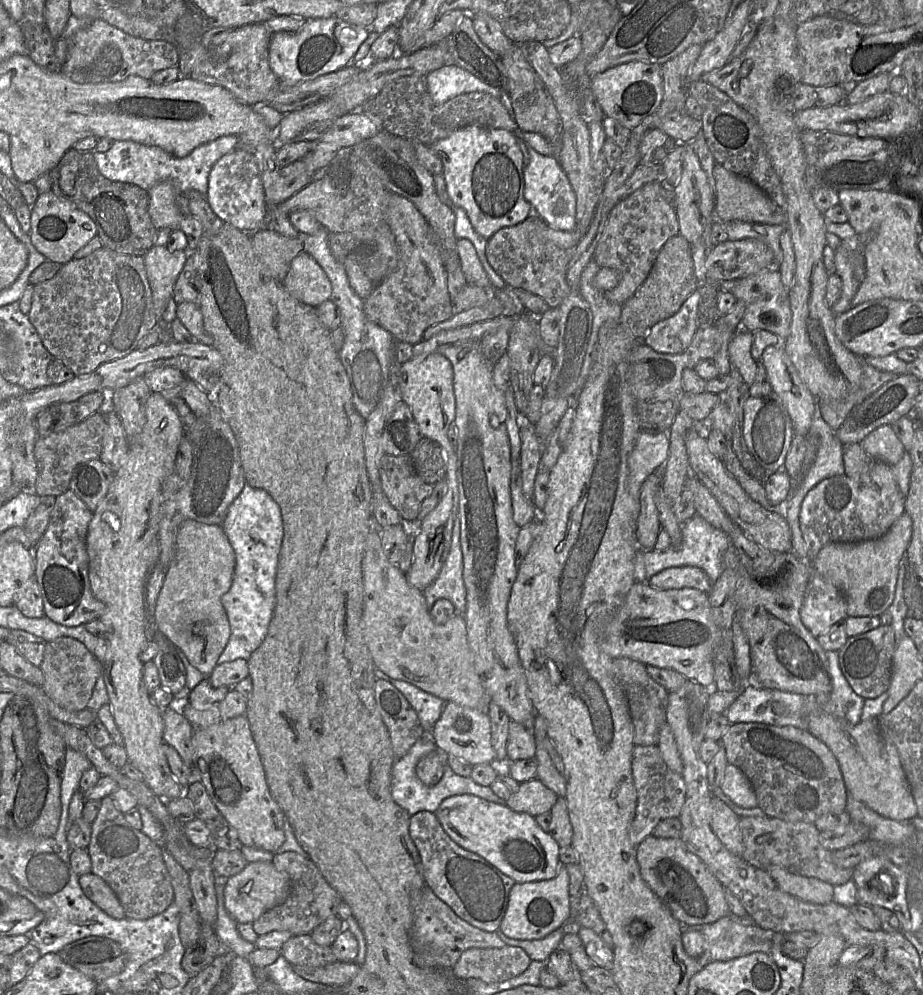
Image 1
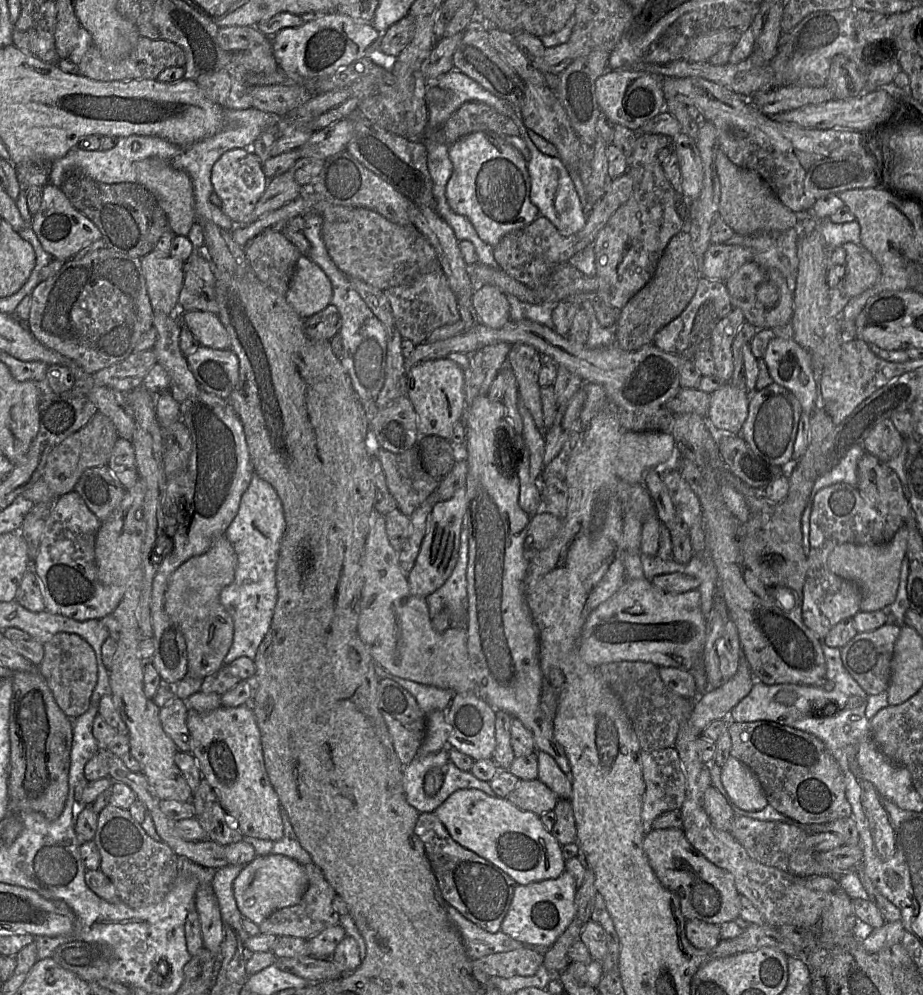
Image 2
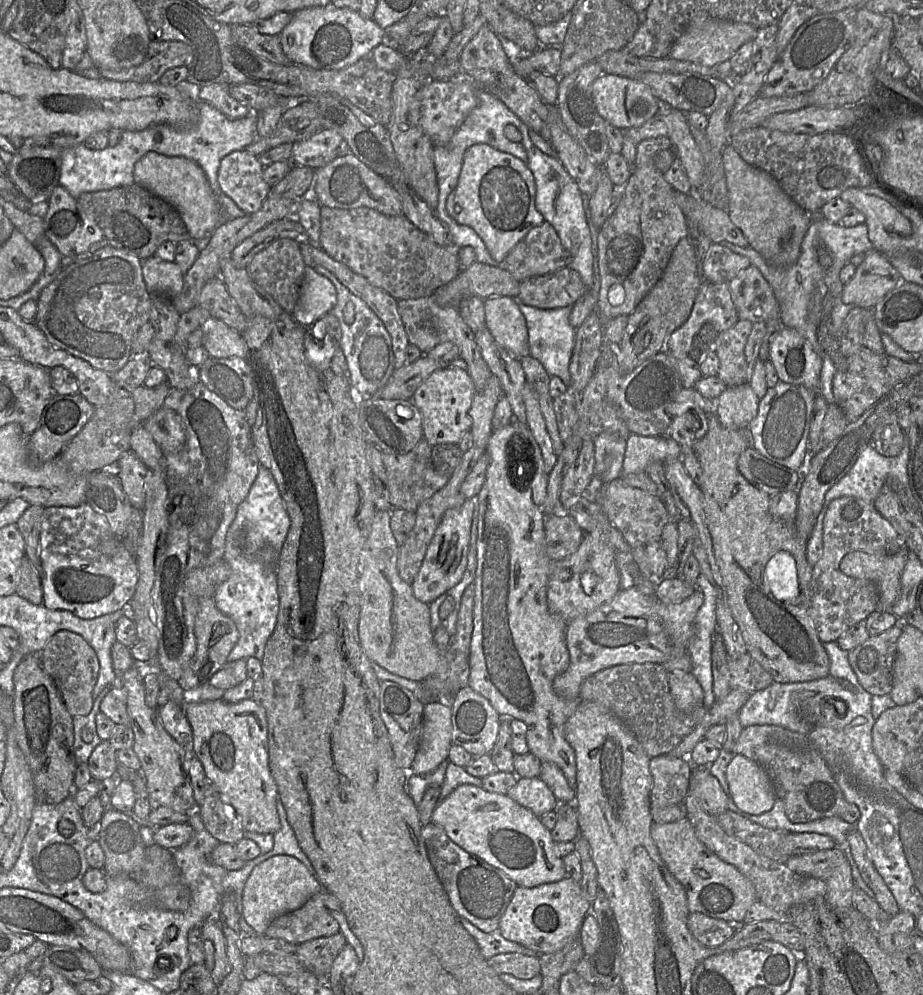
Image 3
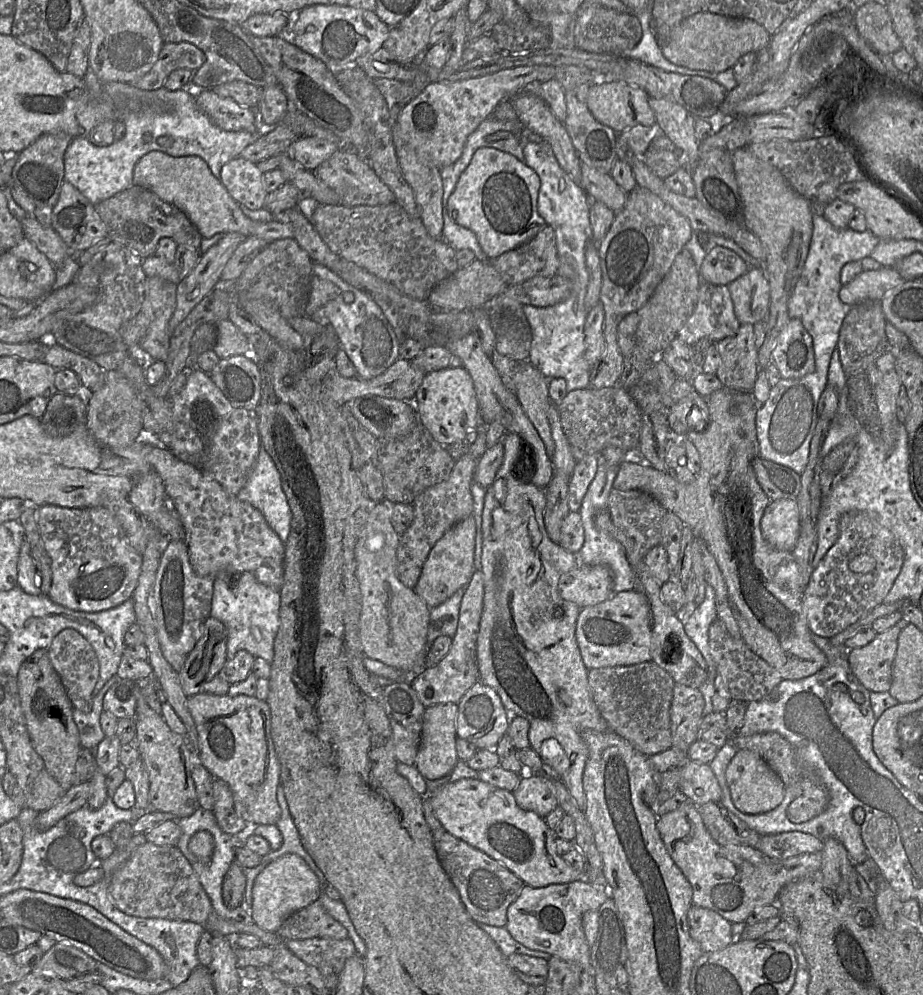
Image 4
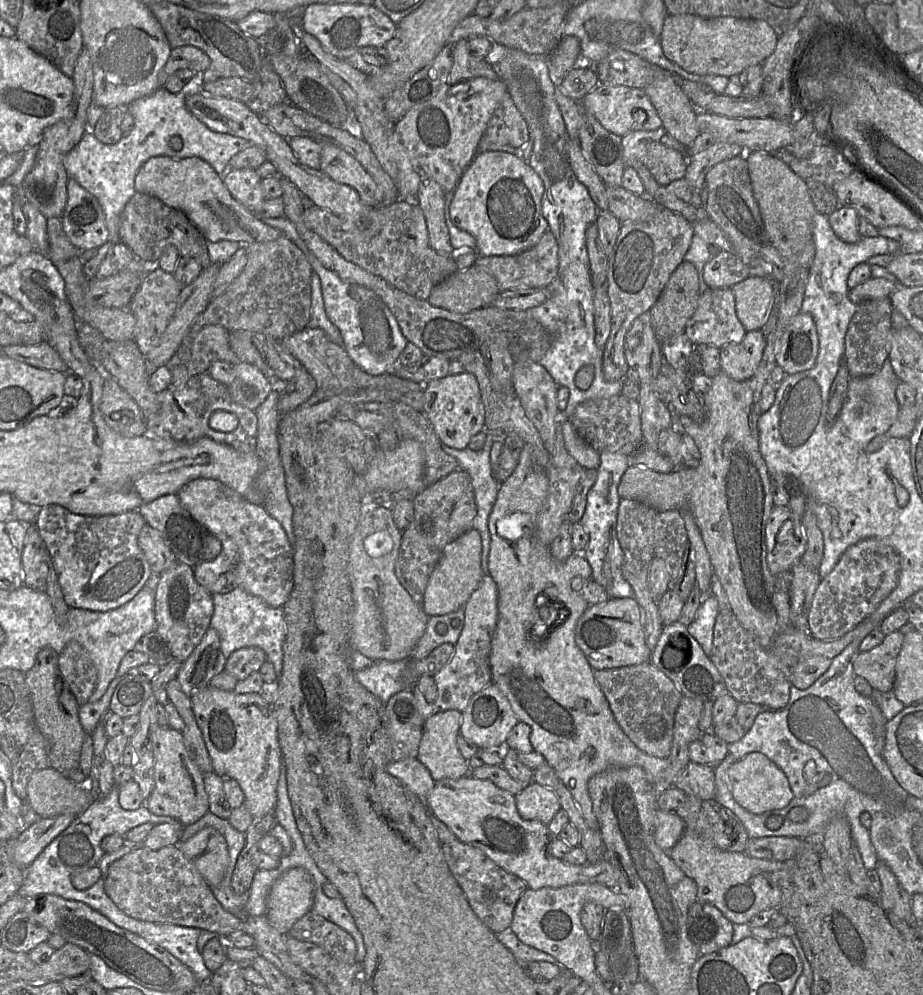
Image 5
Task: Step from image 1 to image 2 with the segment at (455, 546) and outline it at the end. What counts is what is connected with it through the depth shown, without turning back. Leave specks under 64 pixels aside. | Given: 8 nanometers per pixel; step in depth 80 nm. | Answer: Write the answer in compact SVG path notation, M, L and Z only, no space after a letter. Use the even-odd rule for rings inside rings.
M463 520L460 534L460 548L456 566L446 582L426 597L430 619L444 607L453 607L452 627L465 626L468 611L467 566L469 553L469 521Z

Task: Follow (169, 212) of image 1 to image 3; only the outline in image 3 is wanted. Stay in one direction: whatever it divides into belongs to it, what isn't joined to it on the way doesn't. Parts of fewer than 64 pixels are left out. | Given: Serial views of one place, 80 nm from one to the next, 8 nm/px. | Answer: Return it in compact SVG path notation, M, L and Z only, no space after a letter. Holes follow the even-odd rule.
M148 152L134 166L134 181L171 204L180 214L193 240L210 235L228 219L219 205L203 169L184 157Z

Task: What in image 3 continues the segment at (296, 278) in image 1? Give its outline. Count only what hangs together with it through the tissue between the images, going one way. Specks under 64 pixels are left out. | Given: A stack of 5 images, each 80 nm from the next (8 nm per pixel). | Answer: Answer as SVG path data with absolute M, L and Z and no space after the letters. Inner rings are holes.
M306 266L297 305L291 313L302 326L308 326L335 306L337 291L333 283L318 274L315 268Z

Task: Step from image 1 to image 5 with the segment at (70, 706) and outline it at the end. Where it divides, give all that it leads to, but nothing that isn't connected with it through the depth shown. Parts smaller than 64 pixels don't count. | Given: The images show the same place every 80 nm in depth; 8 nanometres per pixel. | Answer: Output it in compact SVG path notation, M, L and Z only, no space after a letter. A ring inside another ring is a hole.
M69 641L58 657L59 670L79 707L88 703L98 683L96 666L87 650L77 641Z

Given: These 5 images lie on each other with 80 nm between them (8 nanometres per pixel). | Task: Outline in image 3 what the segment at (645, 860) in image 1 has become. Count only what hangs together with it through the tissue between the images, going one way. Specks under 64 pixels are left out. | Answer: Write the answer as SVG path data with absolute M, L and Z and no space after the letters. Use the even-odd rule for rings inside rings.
M688 818L669 823L653 823L650 834L666 867L683 885L690 913L702 913L730 924L743 922L750 906L757 902L753 884L697 838Z

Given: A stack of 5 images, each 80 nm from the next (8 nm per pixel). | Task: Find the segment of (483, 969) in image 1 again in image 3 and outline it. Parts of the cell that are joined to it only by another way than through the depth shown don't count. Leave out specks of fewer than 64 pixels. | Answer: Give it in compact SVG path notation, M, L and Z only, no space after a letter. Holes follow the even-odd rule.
M503 953L488 959L498 974L510 974L520 979L531 979L541 974L539 957L521 953Z

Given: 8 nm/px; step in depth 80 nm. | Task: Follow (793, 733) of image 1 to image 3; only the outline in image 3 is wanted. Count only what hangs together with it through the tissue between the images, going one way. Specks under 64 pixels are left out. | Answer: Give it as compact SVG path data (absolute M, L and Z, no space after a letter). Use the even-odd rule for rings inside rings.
M751 725L742 729L732 752L753 760L767 772L792 823L833 816L853 825L858 821L859 808L846 801L822 755L805 735L776 725Z

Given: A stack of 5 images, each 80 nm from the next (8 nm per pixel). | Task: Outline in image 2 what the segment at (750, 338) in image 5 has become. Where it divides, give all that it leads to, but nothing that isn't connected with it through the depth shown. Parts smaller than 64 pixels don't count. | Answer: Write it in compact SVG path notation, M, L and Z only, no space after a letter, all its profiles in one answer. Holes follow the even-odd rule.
M733 310L717 324L711 335L710 351L716 367L716 376L729 383L734 370L732 345L741 326L745 323L743 312Z

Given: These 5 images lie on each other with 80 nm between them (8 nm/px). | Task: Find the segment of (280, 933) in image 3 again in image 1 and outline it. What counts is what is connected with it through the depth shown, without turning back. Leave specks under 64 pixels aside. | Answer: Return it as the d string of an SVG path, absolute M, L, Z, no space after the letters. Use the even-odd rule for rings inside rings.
M287 851L275 854L271 862L277 870L288 874L290 891L282 904L267 910L252 923L257 935L271 931L288 931L293 936L311 934L325 920L338 915L337 909L341 897L309 857Z

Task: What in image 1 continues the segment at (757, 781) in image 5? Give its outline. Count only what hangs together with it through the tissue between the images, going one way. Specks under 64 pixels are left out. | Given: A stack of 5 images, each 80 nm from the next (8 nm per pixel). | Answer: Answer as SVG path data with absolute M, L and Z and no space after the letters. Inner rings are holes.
M728 764L720 785L723 793L736 805L742 808L757 807L756 794L742 771Z

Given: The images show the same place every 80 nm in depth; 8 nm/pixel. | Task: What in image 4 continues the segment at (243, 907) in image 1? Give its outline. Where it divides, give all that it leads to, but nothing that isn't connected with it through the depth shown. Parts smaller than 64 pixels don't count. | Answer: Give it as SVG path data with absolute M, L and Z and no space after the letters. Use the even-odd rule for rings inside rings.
M281 856L267 865L255 879L251 911L253 922L264 931L276 933L287 917L318 900L320 894L316 875L300 856Z

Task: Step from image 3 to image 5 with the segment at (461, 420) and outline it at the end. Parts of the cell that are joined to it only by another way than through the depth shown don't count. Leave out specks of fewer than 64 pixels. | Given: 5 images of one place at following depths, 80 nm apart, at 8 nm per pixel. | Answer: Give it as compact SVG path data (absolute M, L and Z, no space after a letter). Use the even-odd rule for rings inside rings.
M466 371L432 380L423 386L422 413L443 446L464 449L471 438L485 431L484 407L476 378Z

